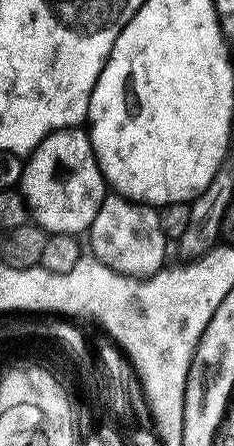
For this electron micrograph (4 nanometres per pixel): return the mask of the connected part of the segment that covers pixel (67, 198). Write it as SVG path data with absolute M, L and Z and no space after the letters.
M82 126L62 127L51 135L46 135L35 146L35 150L26 156L23 164L21 190L27 199L27 208L31 210L32 220L44 231L52 235L82 236L97 217L104 199L109 194L106 179L104 179L98 161L95 160L95 150L91 144L90 134Z

